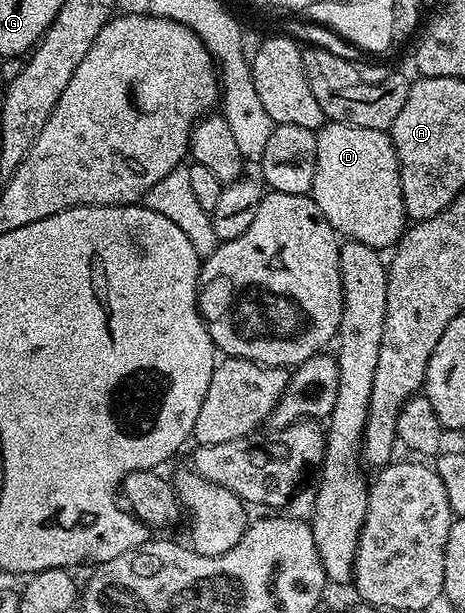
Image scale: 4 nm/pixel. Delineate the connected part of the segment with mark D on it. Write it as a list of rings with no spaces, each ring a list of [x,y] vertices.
[[[326,122],[317,132],[317,160],[311,198],[315,201],[315,205],[319,205],[323,217],[327,217],[327,221],[338,236],[362,242],[363,245],[376,249],[392,248],[407,226],[399,161],[392,134],[379,129],[363,129],[346,123]]]

